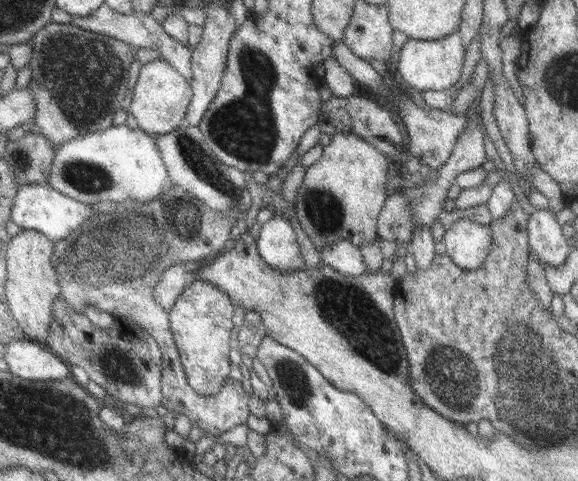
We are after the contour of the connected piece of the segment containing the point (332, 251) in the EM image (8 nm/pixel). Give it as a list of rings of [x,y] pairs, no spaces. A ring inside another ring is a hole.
[[[345,239],[325,245],[318,253],[321,263],[345,277],[361,277],[366,274],[360,249]]]

